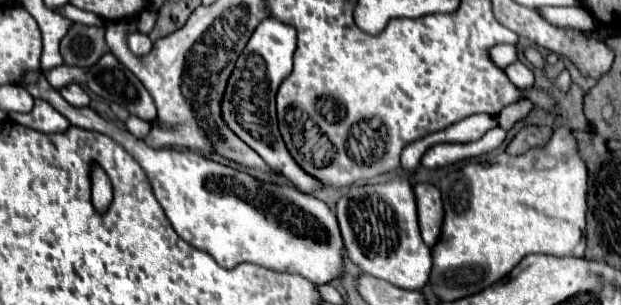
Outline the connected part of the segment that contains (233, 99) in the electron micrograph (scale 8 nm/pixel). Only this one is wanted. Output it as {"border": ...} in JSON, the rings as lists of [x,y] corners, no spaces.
{"border":[[[276,18],[262,20],[236,60],[236,66],[232,70],[232,76],[228,78],[220,108],[222,108],[222,120],[242,142],[248,142],[248,146],[254,152],[258,152],[260,158],[272,170],[286,176],[298,190],[306,190],[310,194],[316,188],[320,188],[320,184],[314,178],[308,178],[308,174],[304,174],[304,170],[300,170],[300,166],[292,162],[292,156],[288,154],[282,142],[282,136],[278,132],[278,122],[276,122],[274,98],[282,80],[292,72],[294,50],[296,50],[294,26],[282,24]]]}

